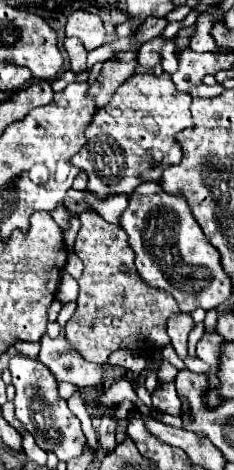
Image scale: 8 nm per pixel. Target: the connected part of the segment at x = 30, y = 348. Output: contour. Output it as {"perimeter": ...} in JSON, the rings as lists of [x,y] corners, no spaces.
{"perimeter":[[[16,342],[16,350],[29,358],[37,358],[40,351],[40,342]]]}

